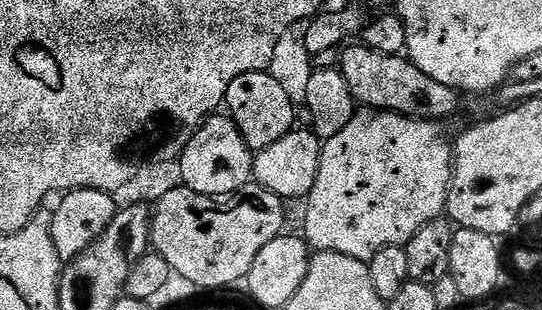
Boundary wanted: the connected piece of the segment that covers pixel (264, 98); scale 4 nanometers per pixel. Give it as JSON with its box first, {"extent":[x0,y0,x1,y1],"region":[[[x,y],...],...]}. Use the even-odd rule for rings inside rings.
{"extent":[224,70,298,152],"region":[[[262,70],[238,76],[238,80],[234,80],[226,92],[224,106],[232,123],[238,128],[242,140],[246,140],[248,149],[253,152],[270,148],[270,144],[282,140],[282,136],[286,136],[298,126],[296,122],[298,106],[286,96],[285,89],[274,80],[274,76]]]}

